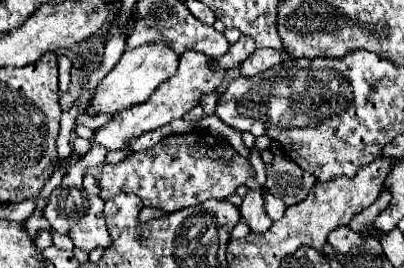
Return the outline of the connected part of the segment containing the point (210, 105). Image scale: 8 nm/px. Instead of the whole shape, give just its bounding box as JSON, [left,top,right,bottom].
[200,91,220,115]

